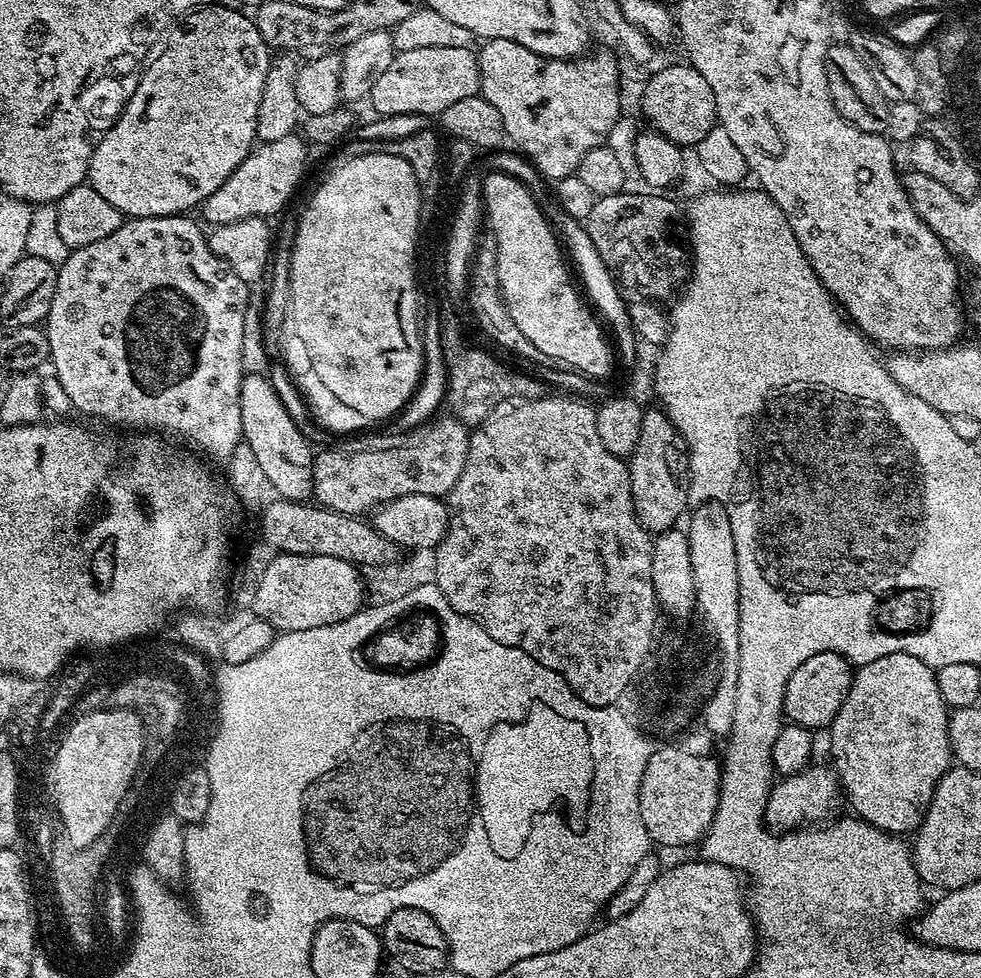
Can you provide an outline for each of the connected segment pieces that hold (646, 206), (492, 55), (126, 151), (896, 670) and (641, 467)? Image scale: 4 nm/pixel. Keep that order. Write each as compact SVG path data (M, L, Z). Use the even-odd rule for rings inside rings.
M625 190L599 197L594 210L590 210L586 227L590 242L594 242L598 254L621 281L633 285L647 298L671 297L690 271L690 256L685 245L672 237L675 202L666 194L643 191Z
M486 40L479 45L478 59L480 62L480 91L479 95L486 98L486 102L490 102L490 106L494 106L494 110L498 110L498 115L502 118L502 126L506 126L506 134L509 141L536 167L536 171L540 173L545 181L555 182L574 176L576 168L582 162L582 158L586 158L586 154L590 154L590 150L601 147L605 143L604 140L612 132L612 127L616 124L616 119L620 116L620 68L616 65L616 56L612 52L595 52L589 51L583 56L577 56L571 60L552 59L549 56L539 56L534 54L534 50L526 50L526 46L518 46L518 42L506 42L505 40Z
M208 2L203 8L197 8L195 12L189 12L183 17L182 23L171 33L171 36L167 43L155 53L151 63L139 73L140 81L137 82L132 97L126 100L120 115L109 127L113 128L109 132L107 129L101 135L96 149L92 151L92 161L88 167L87 183L91 184L94 190L98 190L98 194L102 194L102 198L106 198L110 206L118 206L118 210L128 218L178 216L191 213L193 211L191 208L199 209L204 201L210 198L210 194L214 194L214 190L218 190L218 186L222 186L222 182L226 182L226 178L230 178L233 170L248 157L258 140L256 135L258 108L262 102L262 90L266 86L266 78L270 71L270 63L268 64L270 49L268 43L262 38L255 19L240 8L227 8L219 2Z
M899 652L898 654L886 654L882 658L874 658L874 662L866 662L859 665L855 669L852 685L846 694L846 702L842 702L842 706L838 710L838 714L833 718L830 725L830 733L832 732L832 760L837 780L840 781L840 787L846 800L852 803L852 808L857 817L872 824L876 828L882 829L884 832L893 834L915 833L916 829L924 820L926 810L930 806L930 802L934 798L934 790L938 786L940 779L947 774L950 765L953 763L952 743L948 737L948 718L950 709L945 704L941 692L938 690L938 682L936 681L936 673L930 666L926 666L926 662L922 662L922 658L914 658L914 654L906 654Z
M659 407L645 411L642 418L642 431L638 434L638 446L627 457L630 474L630 490L636 517L649 533L659 534L667 528L677 527L680 515L690 508L688 499L688 450L678 429Z

